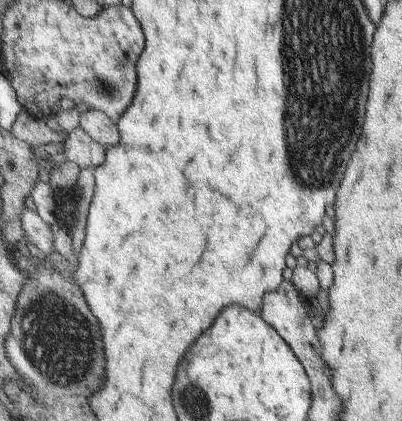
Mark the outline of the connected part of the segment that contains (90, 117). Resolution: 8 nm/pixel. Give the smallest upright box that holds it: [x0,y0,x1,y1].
[78,108,120,148]

